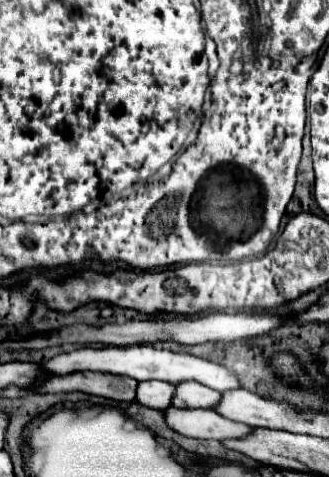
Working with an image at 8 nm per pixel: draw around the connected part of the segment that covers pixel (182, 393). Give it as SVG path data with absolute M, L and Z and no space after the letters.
M182 380L174 384L176 392L172 398L172 406L176 408L212 408L218 404L220 394L200 382L194 380Z

